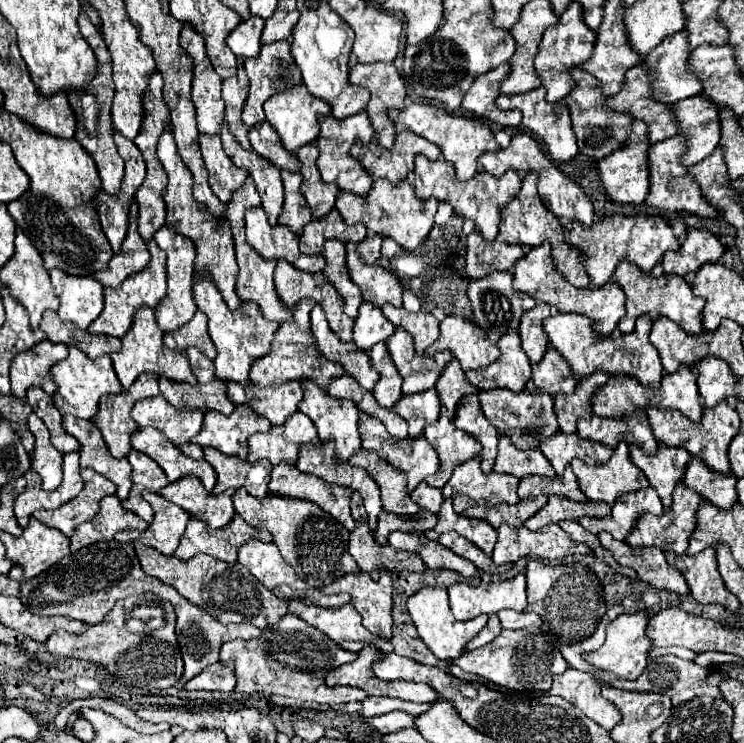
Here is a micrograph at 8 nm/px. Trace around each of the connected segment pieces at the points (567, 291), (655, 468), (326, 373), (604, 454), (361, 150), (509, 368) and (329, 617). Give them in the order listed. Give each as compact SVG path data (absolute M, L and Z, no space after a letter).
M549 242L533 246L521 260L517 260L513 276L513 288L517 288L519 292L527 292L535 300L551 304L557 312L577 312L591 318L595 322L595 330L601 336L609 336L617 328L619 320L625 316L625 294L619 284L607 282L601 288L573 288L573 284L569 284L565 276L557 272L551 258Z
M639 444L629 446L631 462L647 476L649 484L659 492L665 508L671 506L671 494L675 484L685 476L685 464L689 452L685 448L673 448L659 444L655 454L645 454Z
M305 298L299 304L295 304L293 308L289 308L291 320L287 320L285 324L281 324L277 328L269 356L261 356L261 360L253 360L253 368L249 374L249 378L253 382L257 382L259 386L269 386L269 384L283 384L287 380L311 378L325 390L333 376L341 376L345 372L341 368L341 364L333 364L331 360L325 360L325 356L321 356L321 352L317 352L317 344L315 344L311 328L309 328L309 312L313 306L315 306L315 300Z
M557 432L557 436L549 436L549 440L541 440L541 452L553 464L557 476L563 474L565 466L573 458L581 458L585 464L601 464L609 460L613 454L611 448L605 444L593 444L591 440L581 440L581 436L565 436L565 432Z
M401 130L397 134L393 148L383 148L377 144L377 140L365 146L359 142L351 146L351 156L361 160L371 178L387 178L393 184L407 178L407 174L413 170L413 158L417 154L425 154L429 160L437 160L441 150L409 130Z
M509 332L501 336L497 342L501 348L501 356L495 364L489 364L479 370L465 372L467 380L479 390L491 388L509 388L513 392L521 392L531 378L531 364L521 348L521 340L517 332Z
M289 600L289 612L305 620L307 624L319 628L349 652L359 652L365 648L365 644L373 644L383 652L393 650L393 644L389 640L371 634L361 624L361 616L351 604L343 604L341 608L323 608L309 606L301 600Z

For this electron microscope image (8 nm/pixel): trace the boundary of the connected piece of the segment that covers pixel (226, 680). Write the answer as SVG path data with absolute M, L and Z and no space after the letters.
M213 664L213 666L207 666L203 672L199 672L183 688L187 688L187 690L233 692L235 682L237 682L237 678L233 672L233 664Z

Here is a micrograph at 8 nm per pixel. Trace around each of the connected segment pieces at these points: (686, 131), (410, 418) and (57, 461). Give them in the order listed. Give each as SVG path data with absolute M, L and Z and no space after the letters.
M697 94L673 104L679 122L679 134L687 138L689 152L683 158L683 164L693 166L705 160L721 140L719 130L719 108L705 96Z
M433 388L431 392L417 392L417 396L403 394L393 410L407 420L409 436L417 438L423 434L425 424L431 424L439 418L439 408L441 404L437 404L437 390Z
M37 414L29 416L29 430L35 436L33 456L31 456L31 470L41 476L41 488L55 490L61 484L61 464L63 456L51 446L49 432L43 420Z

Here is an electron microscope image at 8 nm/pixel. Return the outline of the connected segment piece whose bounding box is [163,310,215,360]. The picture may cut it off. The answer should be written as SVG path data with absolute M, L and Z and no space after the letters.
M201 310L195 312L189 324L183 324L181 328L177 328L177 332L165 332L163 342L173 350L187 350L189 346L197 346L211 360L215 358L215 346L207 334L207 316Z

